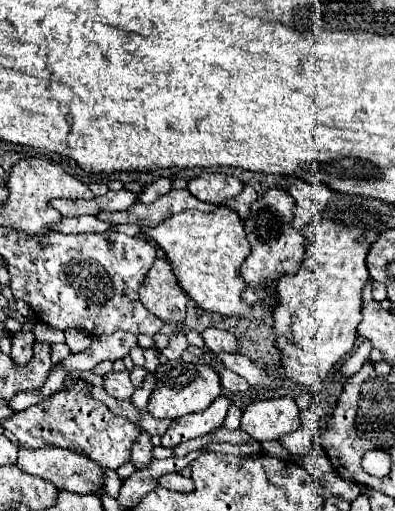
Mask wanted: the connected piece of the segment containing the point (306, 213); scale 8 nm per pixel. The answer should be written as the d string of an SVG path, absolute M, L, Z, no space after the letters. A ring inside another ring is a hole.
M299 179L293 181L293 185L287 191L295 199L293 227L297 231L307 227L315 217L319 217L333 195L333 191L329 187L311 185L309 181L299 181Z

